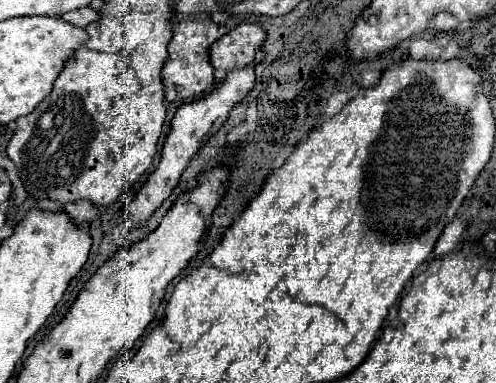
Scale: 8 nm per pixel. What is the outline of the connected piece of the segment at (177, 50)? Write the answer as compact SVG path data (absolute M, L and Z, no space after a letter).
M176 21L172 25L174 33L168 43L168 59L162 67L162 83L168 101L192 101L208 93L214 85L214 67L208 59L208 47L220 39L228 29L224 25L216 25L214 21Z

